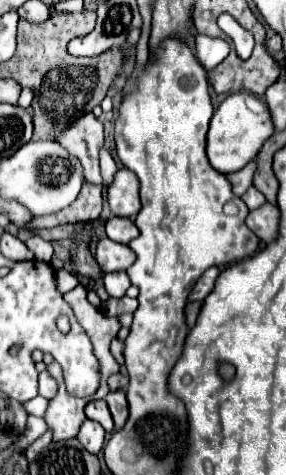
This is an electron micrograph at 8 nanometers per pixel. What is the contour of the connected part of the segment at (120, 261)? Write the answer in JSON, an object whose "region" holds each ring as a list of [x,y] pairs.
{"region":[[[102,238],[96,246],[96,262],[102,272],[118,272],[130,268],[134,264],[134,252],[126,244],[112,242],[110,238]]]}

